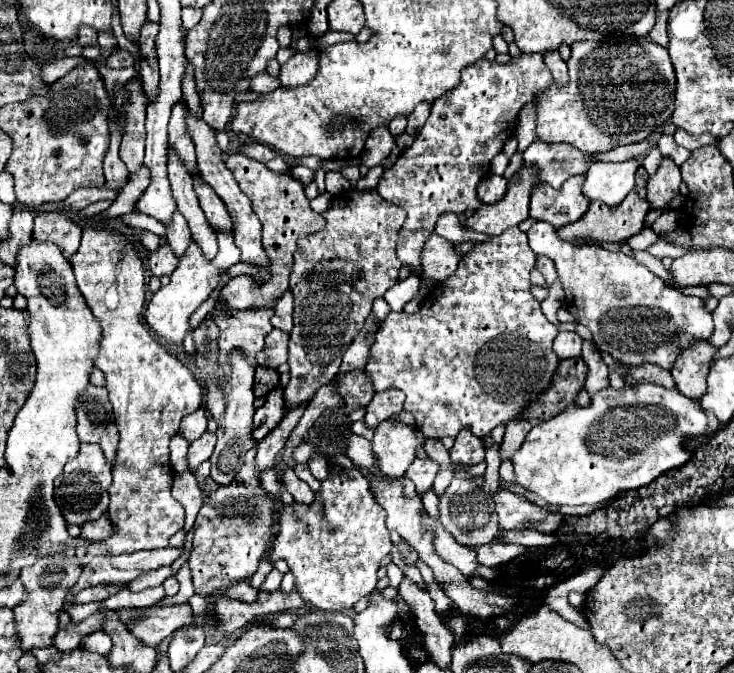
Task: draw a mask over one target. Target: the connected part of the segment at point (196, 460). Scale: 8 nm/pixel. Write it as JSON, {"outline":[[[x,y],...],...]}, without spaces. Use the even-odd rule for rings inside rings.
{"outline":[[[204,432],[198,440],[194,440],[190,444],[190,450],[188,450],[190,472],[194,472],[204,460],[208,460],[212,456],[214,444],[216,444],[216,434],[212,434],[212,432]]]}

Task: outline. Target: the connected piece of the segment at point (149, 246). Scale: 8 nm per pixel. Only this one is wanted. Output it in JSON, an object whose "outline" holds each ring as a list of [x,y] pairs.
{"outline":[[[142,230],[140,232],[140,242],[142,242],[142,246],[148,250],[148,252],[156,252],[158,248],[160,248],[160,238],[156,236],[156,234],[152,234],[152,232],[146,232],[146,230]]]}

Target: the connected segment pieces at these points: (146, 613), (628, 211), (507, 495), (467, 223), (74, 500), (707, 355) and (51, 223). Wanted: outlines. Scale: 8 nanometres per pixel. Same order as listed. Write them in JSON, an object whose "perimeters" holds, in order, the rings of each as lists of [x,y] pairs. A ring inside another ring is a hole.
{"perimeters":[[[[188,602],[184,604],[158,604],[146,610],[122,608],[118,610],[118,620],[144,644],[156,648],[164,638],[182,626],[194,622],[194,612]]],[[[630,192],[620,204],[616,204],[616,208],[608,208],[608,204],[596,200],[590,204],[588,212],[576,224],[568,224],[568,226],[560,228],[560,236],[574,244],[580,244],[580,242],[624,242],[644,228],[648,210],[650,210],[650,202],[646,200],[646,196],[640,196],[638,192]]],[[[498,490],[492,494],[492,500],[496,504],[496,514],[500,518],[500,528],[504,530],[522,530],[528,528],[530,522],[546,518],[546,510],[542,510],[536,504],[530,504],[522,500],[518,494],[508,492],[508,490]]],[[[520,168],[510,180],[508,180],[508,192],[506,196],[490,206],[480,206],[470,218],[464,218],[460,224],[464,228],[498,236],[506,228],[518,226],[528,218],[528,204],[530,204],[530,190],[538,184],[538,180],[532,180],[532,172],[528,168]]],[[[80,444],[78,456],[68,460],[62,474],[54,480],[54,500],[66,522],[84,524],[104,516],[104,508],[108,506],[108,486],[112,482],[110,470],[112,468],[98,444]]],[[[692,340],[688,348],[680,352],[672,366],[672,378],[680,392],[700,400],[706,394],[706,376],[718,348],[708,340]]],[[[64,210],[42,212],[34,220],[32,236],[36,236],[36,240],[54,242],[56,246],[62,248],[64,256],[70,258],[78,250],[80,236],[82,236],[82,226],[78,224],[74,214],[68,214]]]]}

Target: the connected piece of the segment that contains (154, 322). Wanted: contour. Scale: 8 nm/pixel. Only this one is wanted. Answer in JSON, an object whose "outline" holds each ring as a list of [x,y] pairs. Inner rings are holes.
{"outline":[[[214,230],[216,232],[216,240],[218,240],[218,254],[208,260],[204,258],[204,252],[200,250],[200,246],[196,242],[192,242],[186,250],[186,254],[182,256],[178,268],[172,272],[172,282],[164,288],[160,288],[152,300],[148,302],[146,308],[146,322],[152,328],[152,332],[168,342],[168,344],[180,344],[188,332],[188,318],[190,314],[204,302],[208,300],[208,296],[214,292],[214,288],[218,286],[220,274],[226,272],[226,268],[230,268],[232,264],[240,262],[240,250],[234,244],[234,236]]]}

